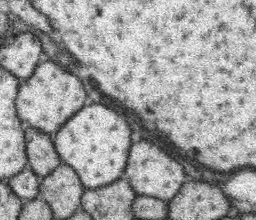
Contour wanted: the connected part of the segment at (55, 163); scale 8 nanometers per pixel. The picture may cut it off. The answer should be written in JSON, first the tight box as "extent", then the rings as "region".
{"extent":[24,127,61,177],"region":[[[24,127],[24,138],[28,167],[39,177],[51,174],[61,163],[61,156],[55,149],[52,134],[42,130]]]}

